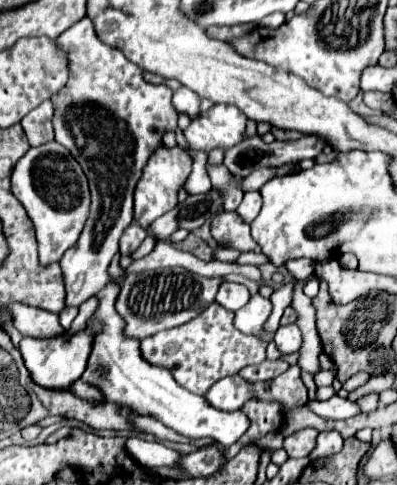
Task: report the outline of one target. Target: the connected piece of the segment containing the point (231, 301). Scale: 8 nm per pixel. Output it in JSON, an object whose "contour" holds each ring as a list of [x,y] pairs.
{"contour":[[[221,283],[217,291],[217,301],[231,311],[237,311],[239,307],[243,307],[247,299],[249,299],[249,291],[245,285],[239,285],[239,283]]]}

